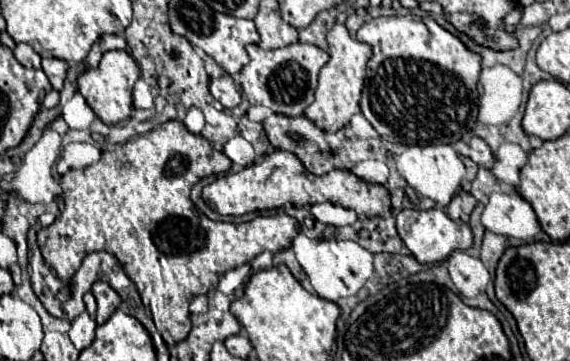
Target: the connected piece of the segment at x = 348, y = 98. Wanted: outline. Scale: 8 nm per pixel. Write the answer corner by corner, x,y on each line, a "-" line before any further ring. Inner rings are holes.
338,21
328,31
326,39
328,39
330,61
320,69
316,99
306,109
306,117
324,131
338,131
344,125
348,125
348,121
354,113
360,113
358,103
360,103
360,93
362,93
362,85
364,85
364,75
366,75
366,61
370,59
372,49
370,49
370,45
360,43
354,37
350,37
344,23
338,23

